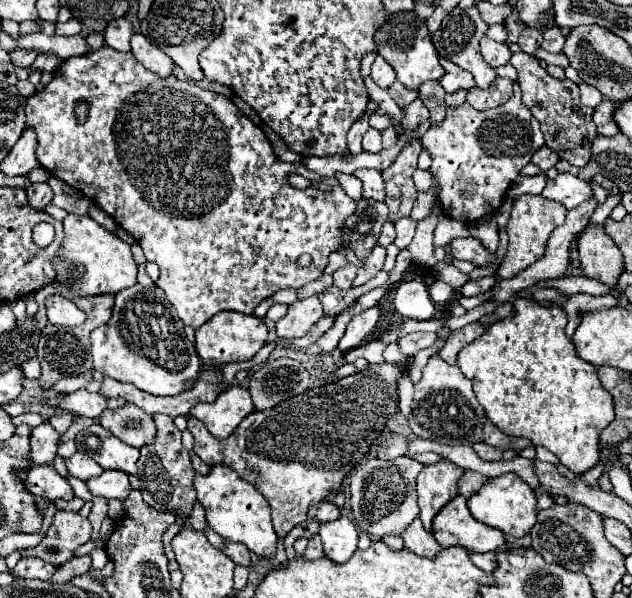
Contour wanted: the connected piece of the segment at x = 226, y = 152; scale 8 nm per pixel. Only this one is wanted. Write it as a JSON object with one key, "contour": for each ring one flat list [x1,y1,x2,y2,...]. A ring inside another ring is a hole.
{"contour":[[104,45,98,51,90,51,86,55,70,57,70,59,62,61,54,69,52,81,42,91,38,91,38,93,34,93,32,97,26,99,24,111,26,111,26,127,32,127,34,133,36,133,36,139,38,139,36,159,38,159,40,167,44,167,50,175,58,177,66,185,78,189,82,195,92,199,102,211,106,211,124,231,128,231,140,243,146,259,160,267,160,279,156,281,156,285,166,293,166,297,174,305,178,317,186,325,192,325,194,329,204,325,212,315,216,315,220,311,238,311,238,313,252,315,254,307,260,301,272,297,276,291,280,291,280,289,300,289,302,285,318,279,328,265,328,255,346,247,344,239,342,239,342,229,344,229,344,221,356,211,356,203,344,193,344,189,340,187,336,177,322,179,314,171,308,171,302,163,280,161,274,155,274,149,272,149,268,137,264,135,264,131,258,125,254,125,228,97,218,95,218,93,208,91,208,89,200,89,192,81,178,81,174,75,160,77,160,75,148,71,146,67,142,67,130,53,112,51,112,47],[80,101,88,103,88,115,86,115,84,123,80,123,76,113,74,113,74,109],[292,173,302,175,310,183,322,179,334,191,322,193,322,191,312,189,312,187,296,189,288,183,288,175,292,175],[304,253,310,255,312,261,306,267,298,267,298,257,304,255]]}

